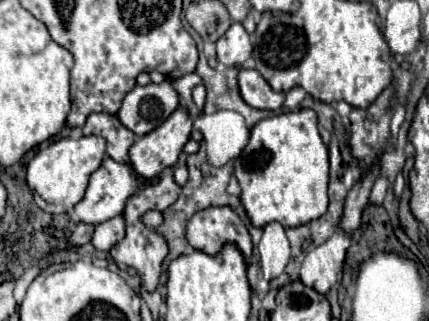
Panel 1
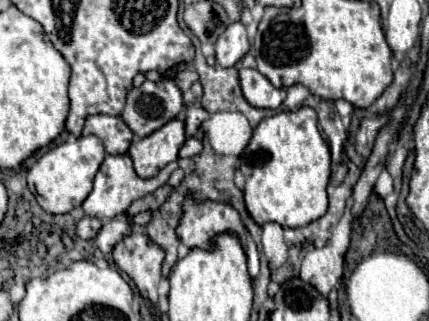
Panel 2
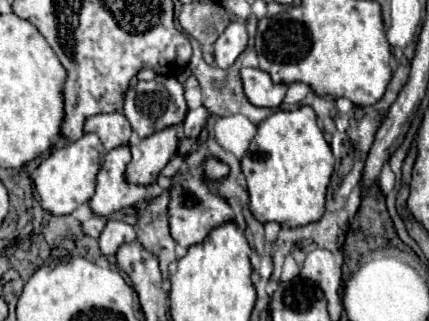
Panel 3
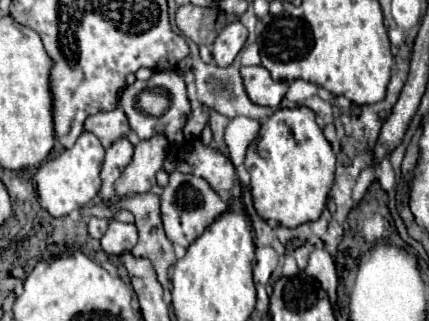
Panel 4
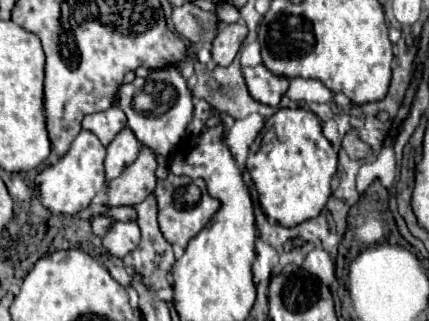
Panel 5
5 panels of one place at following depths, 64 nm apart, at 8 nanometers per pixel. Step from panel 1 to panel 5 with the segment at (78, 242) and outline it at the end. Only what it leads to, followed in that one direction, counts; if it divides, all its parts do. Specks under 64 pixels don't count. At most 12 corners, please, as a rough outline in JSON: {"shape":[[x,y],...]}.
{"shape":[[110,216],[92,218],[92,232],[102,238],[112,222]]}

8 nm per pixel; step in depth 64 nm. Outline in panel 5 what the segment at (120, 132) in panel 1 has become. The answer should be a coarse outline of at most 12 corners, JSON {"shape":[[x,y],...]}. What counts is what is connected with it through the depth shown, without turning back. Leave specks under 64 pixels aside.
{"shape":[[118,106],[88,114],[82,128],[94,132],[104,146],[126,126]]}

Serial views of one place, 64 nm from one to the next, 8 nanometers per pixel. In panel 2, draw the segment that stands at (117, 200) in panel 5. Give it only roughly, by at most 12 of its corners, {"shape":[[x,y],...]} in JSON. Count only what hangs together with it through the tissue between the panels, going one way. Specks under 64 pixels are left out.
{"shape":[[172,118],[128,150],[140,178],[178,160],[186,124]]}

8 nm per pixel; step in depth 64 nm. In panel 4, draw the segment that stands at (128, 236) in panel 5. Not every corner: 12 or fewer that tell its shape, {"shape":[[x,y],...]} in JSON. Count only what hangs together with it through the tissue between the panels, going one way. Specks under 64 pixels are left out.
{"shape":[[110,220],[102,250],[120,256],[138,240],[134,224]]}

